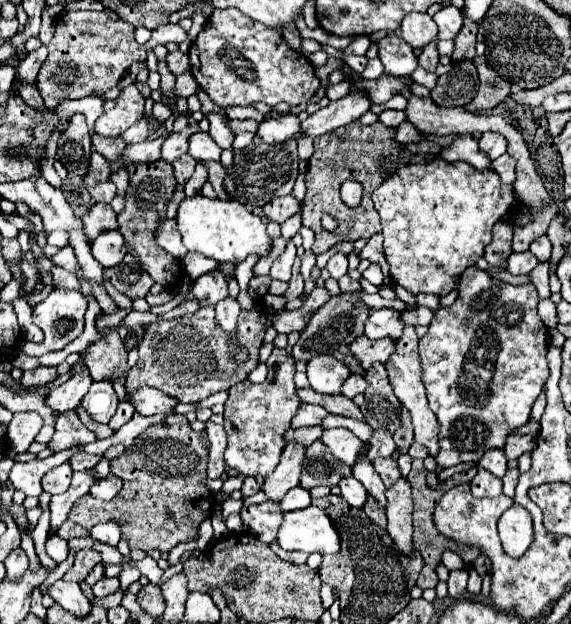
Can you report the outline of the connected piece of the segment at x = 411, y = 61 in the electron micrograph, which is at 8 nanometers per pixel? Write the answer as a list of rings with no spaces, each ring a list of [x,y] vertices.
[[[392,33],[380,39],[378,45],[380,45],[378,57],[382,59],[388,75],[394,75],[394,77],[410,75],[418,67],[418,57],[414,49],[402,37]]]

